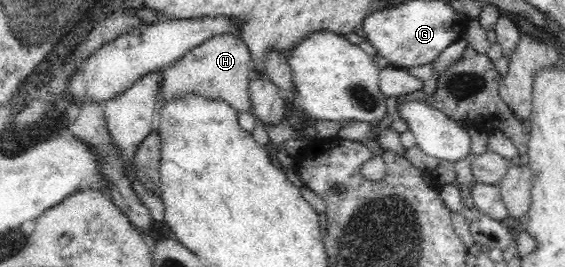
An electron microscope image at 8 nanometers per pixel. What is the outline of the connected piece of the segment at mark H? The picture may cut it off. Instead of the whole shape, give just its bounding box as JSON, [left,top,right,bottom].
[157,35,252,111]

